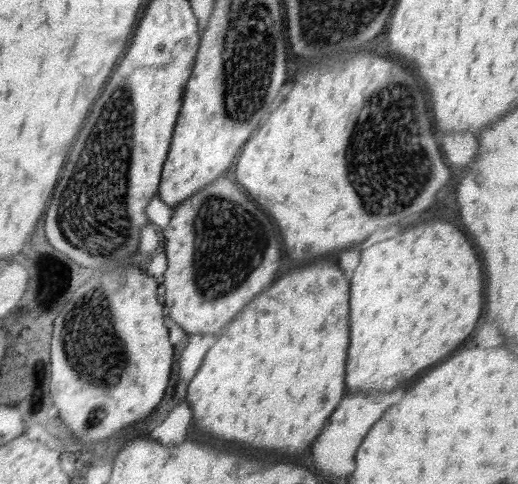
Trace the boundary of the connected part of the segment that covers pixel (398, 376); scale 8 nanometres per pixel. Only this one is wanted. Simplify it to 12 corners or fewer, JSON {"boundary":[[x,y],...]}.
{"boundary":[[420,222],[350,280],[345,390],[448,358],[484,304],[460,228]]}

